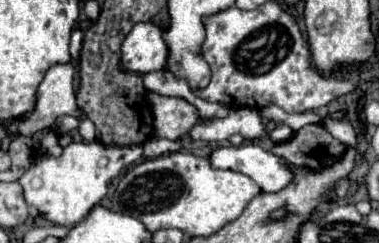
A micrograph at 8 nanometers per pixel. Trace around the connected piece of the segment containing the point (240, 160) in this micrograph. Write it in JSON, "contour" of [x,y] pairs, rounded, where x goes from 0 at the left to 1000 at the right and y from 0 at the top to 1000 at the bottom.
{"contour":[[[678,588],[573,605],[551,638],[551,671],[562,695],[609,695],[646,712],[704,794],[747,778],[773,737],[757,663],[689,613]]]}

